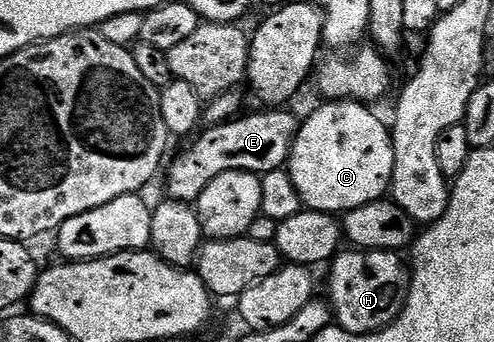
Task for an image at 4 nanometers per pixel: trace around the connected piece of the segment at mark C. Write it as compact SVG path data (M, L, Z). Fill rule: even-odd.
M331 101L321 103L306 121L304 118L300 122L287 168L305 209L313 209L316 213L344 215L355 207L380 201L390 192L395 163L393 135L390 126L386 122L384 125L369 109L372 108L368 104L359 101Z

